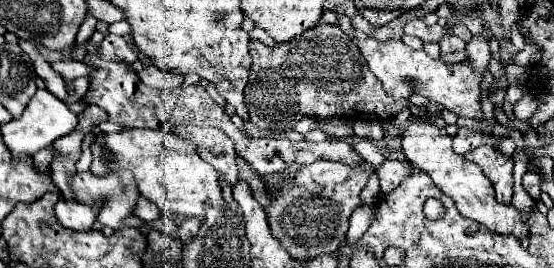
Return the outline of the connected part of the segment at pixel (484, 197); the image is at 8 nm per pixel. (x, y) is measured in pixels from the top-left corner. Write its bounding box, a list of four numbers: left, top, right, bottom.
[403,119,529,239]

